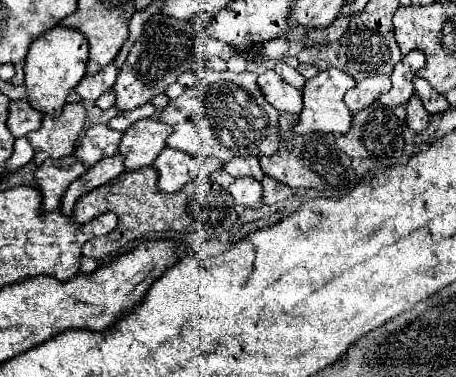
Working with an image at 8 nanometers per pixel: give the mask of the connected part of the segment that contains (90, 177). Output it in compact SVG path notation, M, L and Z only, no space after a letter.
M117 153L113 157L107 157L107 159L101 159L99 163L95 163L93 167L89 167L85 171L85 175L81 175L79 179L75 179L65 195L63 195L63 205L61 205L61 213L65 215L71 215L73 213L73 205L75 201L85 193L85 191L91 191L99 185L105 185L109 181L113 181L121 171L125 169L123 165L123 157Z

